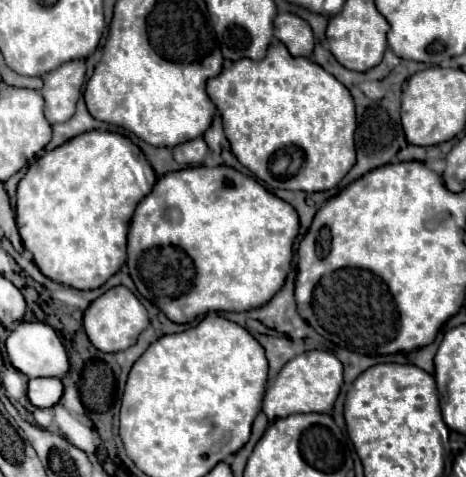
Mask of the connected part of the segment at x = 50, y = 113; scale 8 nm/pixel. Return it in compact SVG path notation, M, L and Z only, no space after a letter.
M84 60L66 62L60 68L42 76L44 88L44 114L50 124L66 122L76 112L76 102L80 98L82 86L86 82L86 64Z

